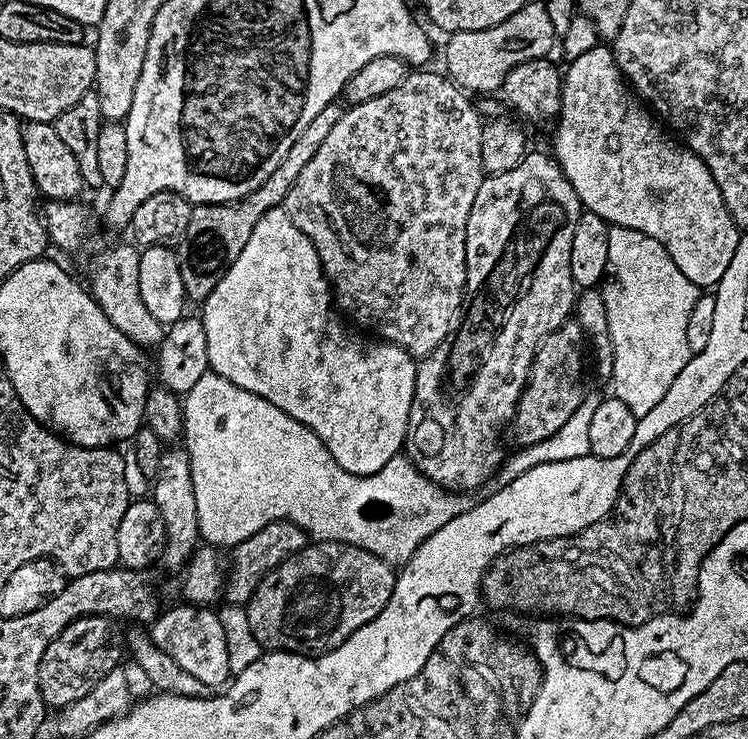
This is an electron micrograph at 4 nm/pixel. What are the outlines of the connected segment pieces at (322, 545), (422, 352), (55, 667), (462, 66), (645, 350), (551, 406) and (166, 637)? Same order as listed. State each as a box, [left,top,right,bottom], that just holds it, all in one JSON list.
[[246,540,397,656],[282,70,486,358],[38,614,126,710],[444,2,558,93],[602,227,702,418],[510,318,586,446],[150,602,231,690]]

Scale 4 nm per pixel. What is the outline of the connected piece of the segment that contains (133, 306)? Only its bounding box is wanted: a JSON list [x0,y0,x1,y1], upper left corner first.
[84,241,166,350]

